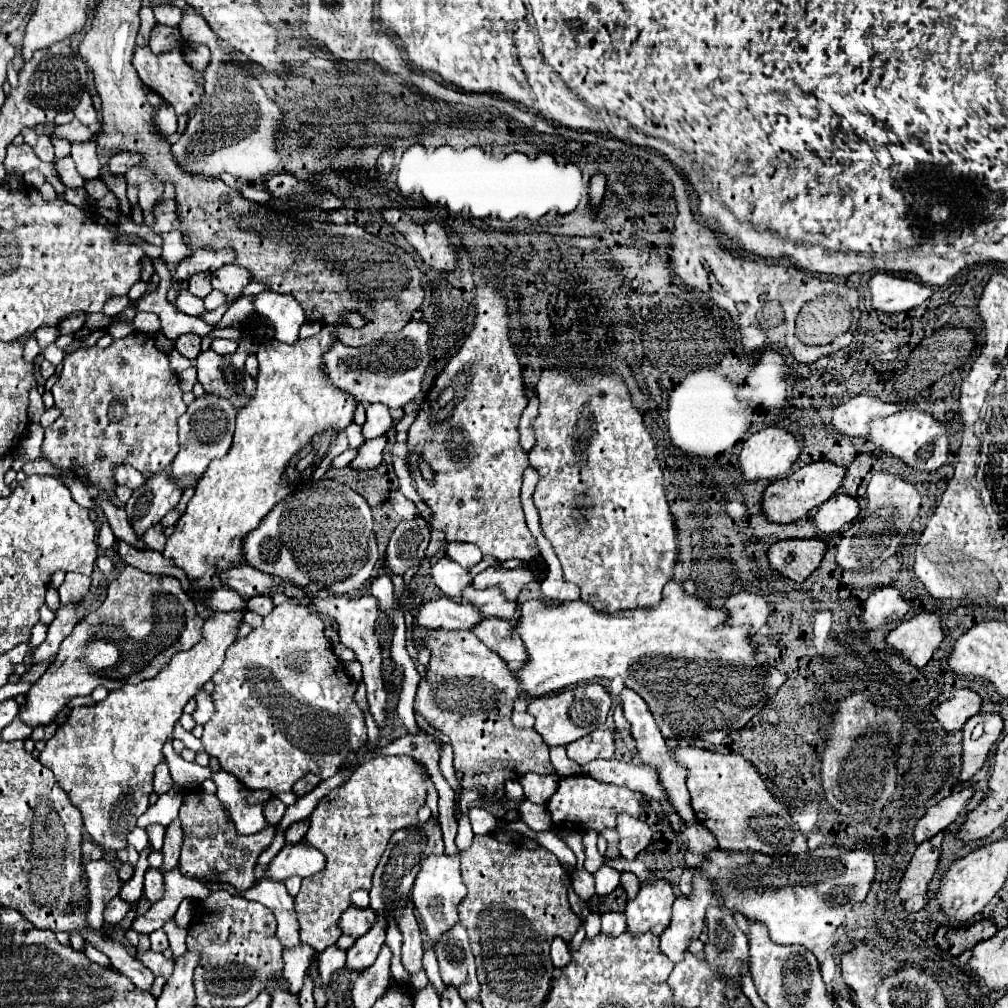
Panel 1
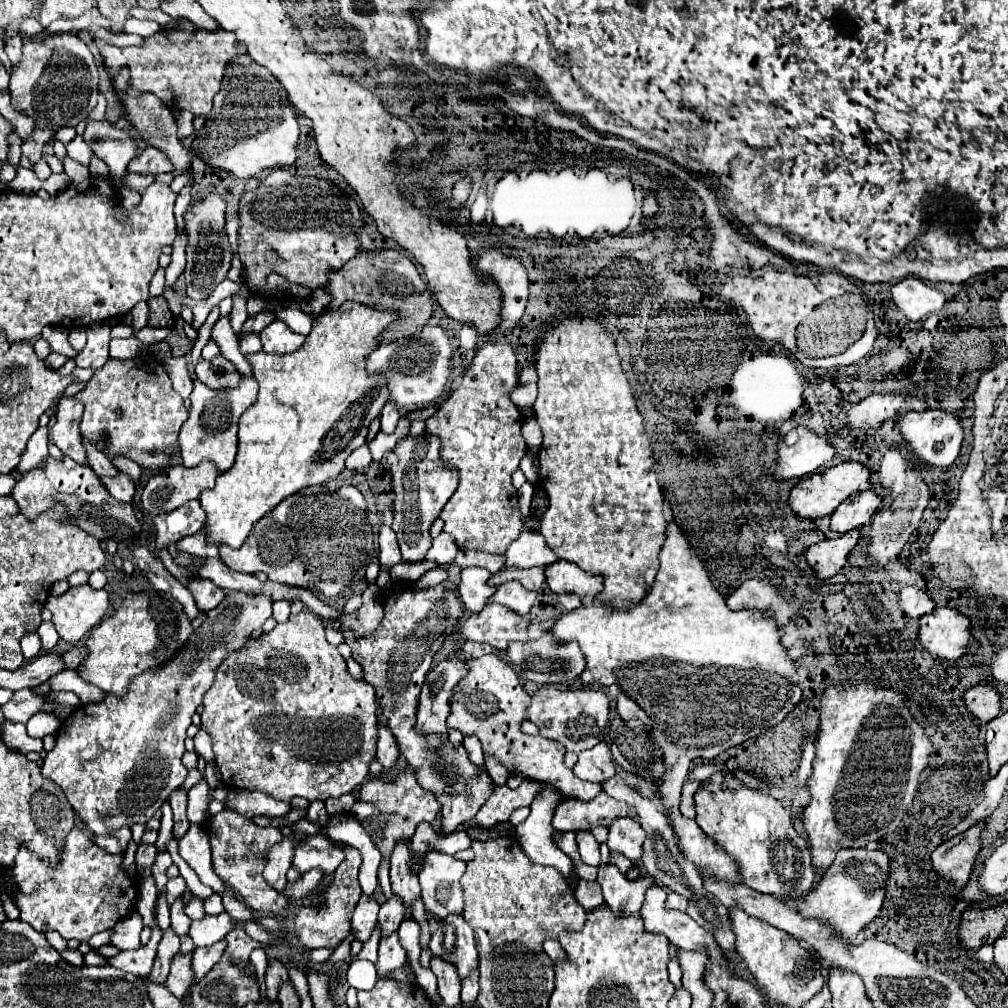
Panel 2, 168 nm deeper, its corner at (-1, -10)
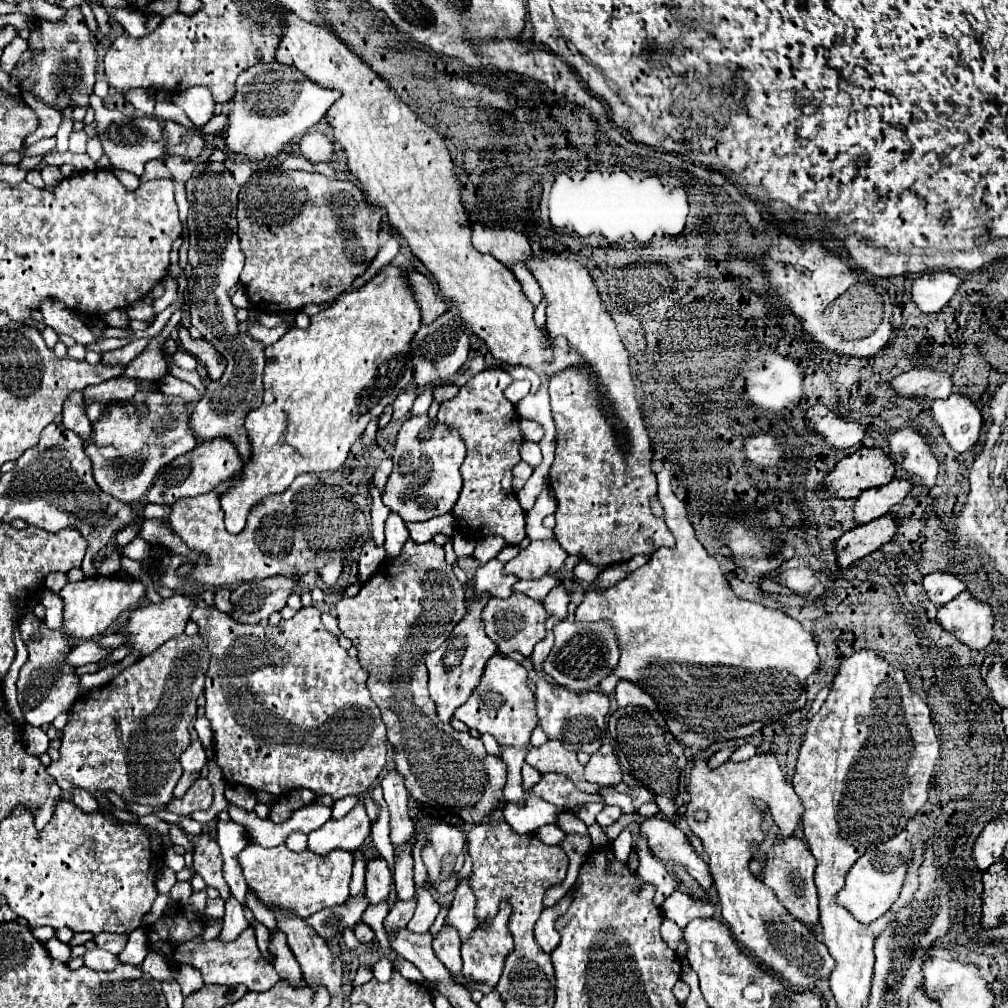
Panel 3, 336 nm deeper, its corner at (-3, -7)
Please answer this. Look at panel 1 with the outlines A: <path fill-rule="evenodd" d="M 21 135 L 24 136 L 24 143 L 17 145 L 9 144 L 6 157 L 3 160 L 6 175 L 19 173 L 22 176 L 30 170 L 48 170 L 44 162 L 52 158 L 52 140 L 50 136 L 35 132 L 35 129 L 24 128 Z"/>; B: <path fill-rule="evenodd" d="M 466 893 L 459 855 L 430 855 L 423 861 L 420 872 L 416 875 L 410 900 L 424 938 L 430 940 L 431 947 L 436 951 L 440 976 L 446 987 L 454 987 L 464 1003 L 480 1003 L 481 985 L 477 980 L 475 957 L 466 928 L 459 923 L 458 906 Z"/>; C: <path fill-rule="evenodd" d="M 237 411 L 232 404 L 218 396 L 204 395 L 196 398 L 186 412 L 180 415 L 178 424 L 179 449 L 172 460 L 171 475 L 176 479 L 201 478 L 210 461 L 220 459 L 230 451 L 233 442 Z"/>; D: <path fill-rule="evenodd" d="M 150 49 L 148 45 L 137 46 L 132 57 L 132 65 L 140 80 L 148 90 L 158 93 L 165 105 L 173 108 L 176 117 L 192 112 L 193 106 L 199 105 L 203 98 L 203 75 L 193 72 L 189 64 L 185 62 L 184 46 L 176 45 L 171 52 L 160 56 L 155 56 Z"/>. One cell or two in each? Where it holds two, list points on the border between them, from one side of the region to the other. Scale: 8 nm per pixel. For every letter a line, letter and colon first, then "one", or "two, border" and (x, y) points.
A: two, border (24, 143), (27, 143), (44, 161)
B: two, border (458, 923), (438, 941), (435, 947)
C: one
D: one

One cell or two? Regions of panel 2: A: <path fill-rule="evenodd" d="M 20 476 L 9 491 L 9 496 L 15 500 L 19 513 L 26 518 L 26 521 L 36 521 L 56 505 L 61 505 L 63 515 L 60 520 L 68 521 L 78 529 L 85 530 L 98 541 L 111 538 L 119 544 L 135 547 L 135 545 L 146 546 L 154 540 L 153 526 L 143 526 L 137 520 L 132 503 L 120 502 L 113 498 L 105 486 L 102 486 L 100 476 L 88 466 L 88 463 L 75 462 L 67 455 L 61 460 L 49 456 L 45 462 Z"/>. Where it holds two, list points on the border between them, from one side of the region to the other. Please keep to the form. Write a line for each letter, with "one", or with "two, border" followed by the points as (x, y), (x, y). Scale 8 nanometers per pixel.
A: one

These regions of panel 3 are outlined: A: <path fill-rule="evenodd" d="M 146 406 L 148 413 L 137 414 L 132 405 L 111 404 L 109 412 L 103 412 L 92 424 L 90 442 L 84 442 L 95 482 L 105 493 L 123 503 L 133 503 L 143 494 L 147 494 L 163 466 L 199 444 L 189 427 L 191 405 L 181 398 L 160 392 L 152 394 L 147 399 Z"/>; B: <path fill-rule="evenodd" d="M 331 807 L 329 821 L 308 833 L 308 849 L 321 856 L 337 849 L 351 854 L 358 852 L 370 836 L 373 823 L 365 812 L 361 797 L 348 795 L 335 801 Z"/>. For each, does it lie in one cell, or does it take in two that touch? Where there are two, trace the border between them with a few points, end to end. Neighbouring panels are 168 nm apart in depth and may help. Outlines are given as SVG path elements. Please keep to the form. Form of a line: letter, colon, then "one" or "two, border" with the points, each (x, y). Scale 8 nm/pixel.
A: one
B: two, border (360, 801), (340, 818), (330, 818)

